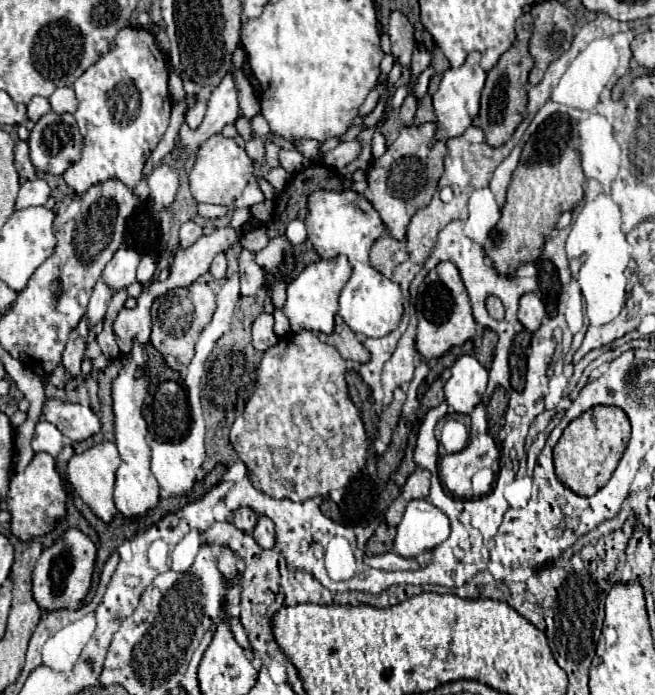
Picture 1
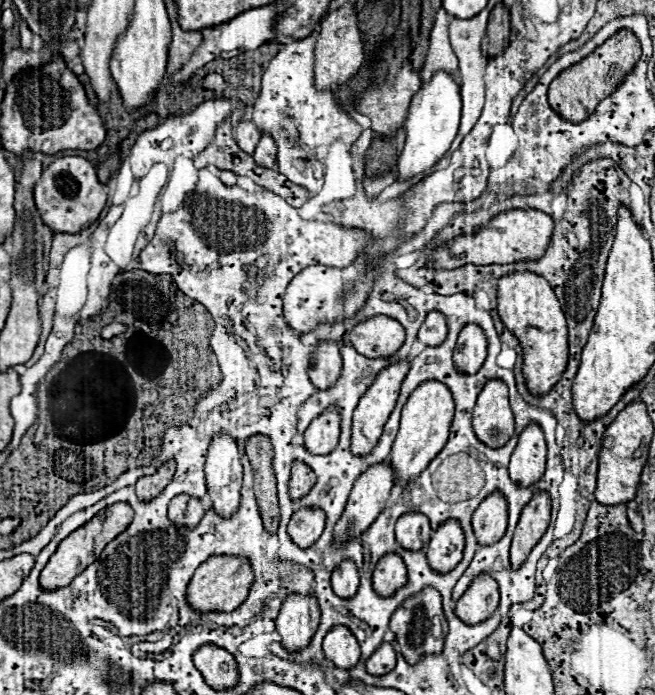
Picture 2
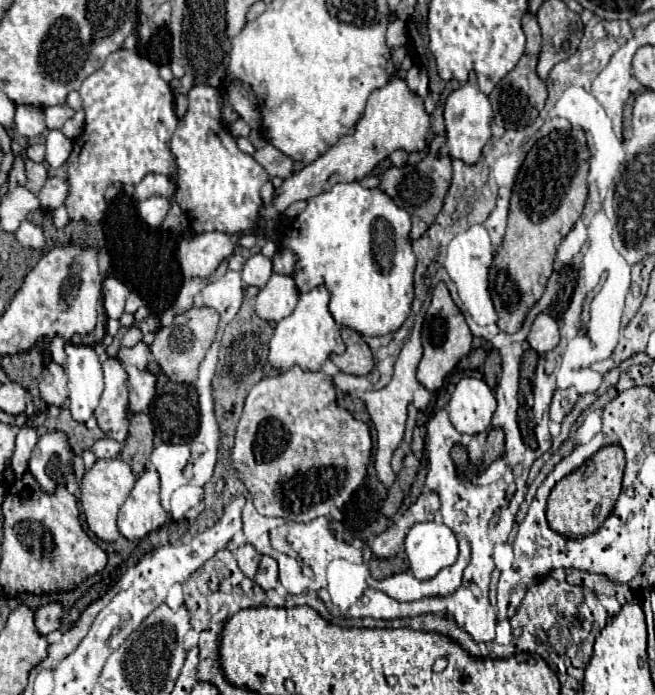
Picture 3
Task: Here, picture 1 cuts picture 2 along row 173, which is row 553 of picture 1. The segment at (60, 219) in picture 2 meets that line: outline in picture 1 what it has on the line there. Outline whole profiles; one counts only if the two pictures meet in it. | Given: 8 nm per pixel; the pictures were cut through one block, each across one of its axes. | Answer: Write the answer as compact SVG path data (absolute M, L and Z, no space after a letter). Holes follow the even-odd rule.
M72 528L60 536L50 548L42 552L38 558L34 572L32 572L32 594L36 598L36 604L48 612L48 610L78 610L82 606L84 596L90 590L90 580L94 572L94 560L96 560L96 546L92 540L82 534L80 530Z

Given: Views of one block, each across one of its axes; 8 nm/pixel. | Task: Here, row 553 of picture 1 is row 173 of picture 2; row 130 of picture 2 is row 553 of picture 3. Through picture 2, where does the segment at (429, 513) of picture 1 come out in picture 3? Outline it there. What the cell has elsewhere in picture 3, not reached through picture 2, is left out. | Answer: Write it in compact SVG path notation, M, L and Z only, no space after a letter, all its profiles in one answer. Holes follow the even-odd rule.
M418 522L404 540L412 574L418 580L436 576L442 568L452 566L458 558L458 540L442 522Z

